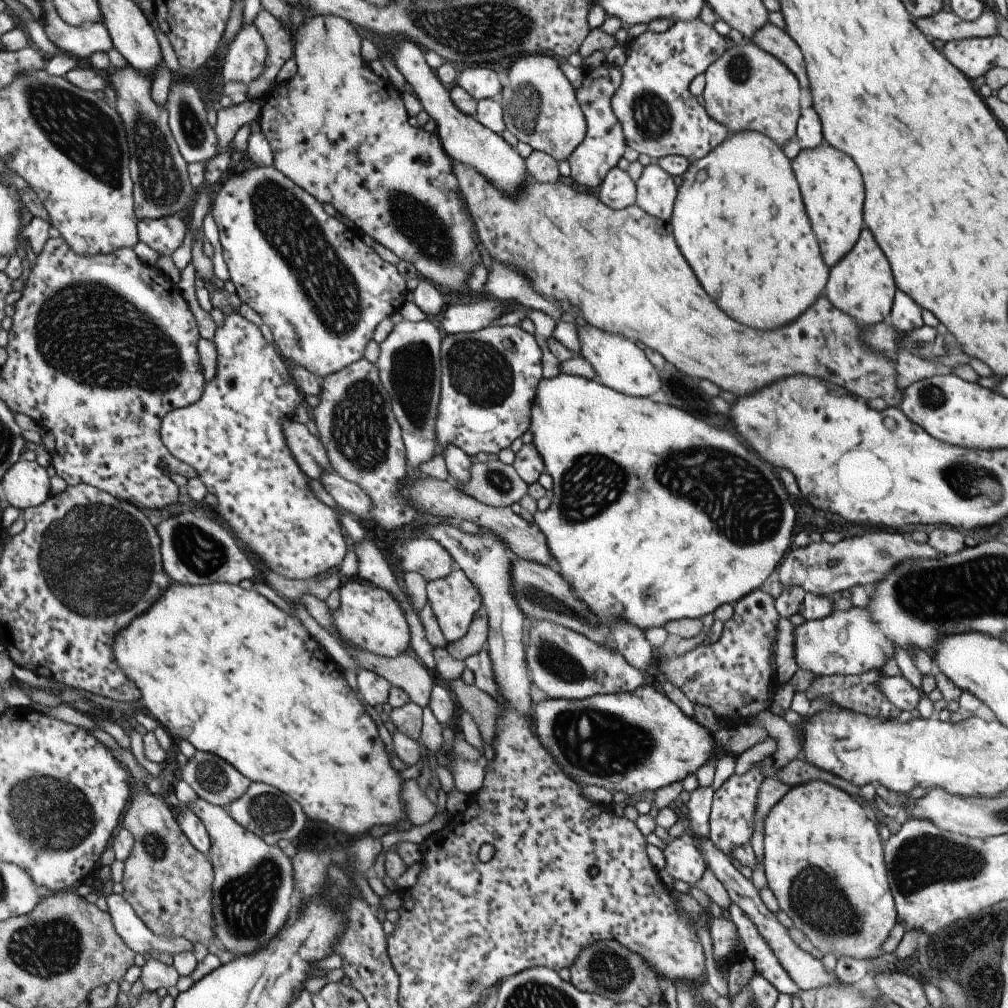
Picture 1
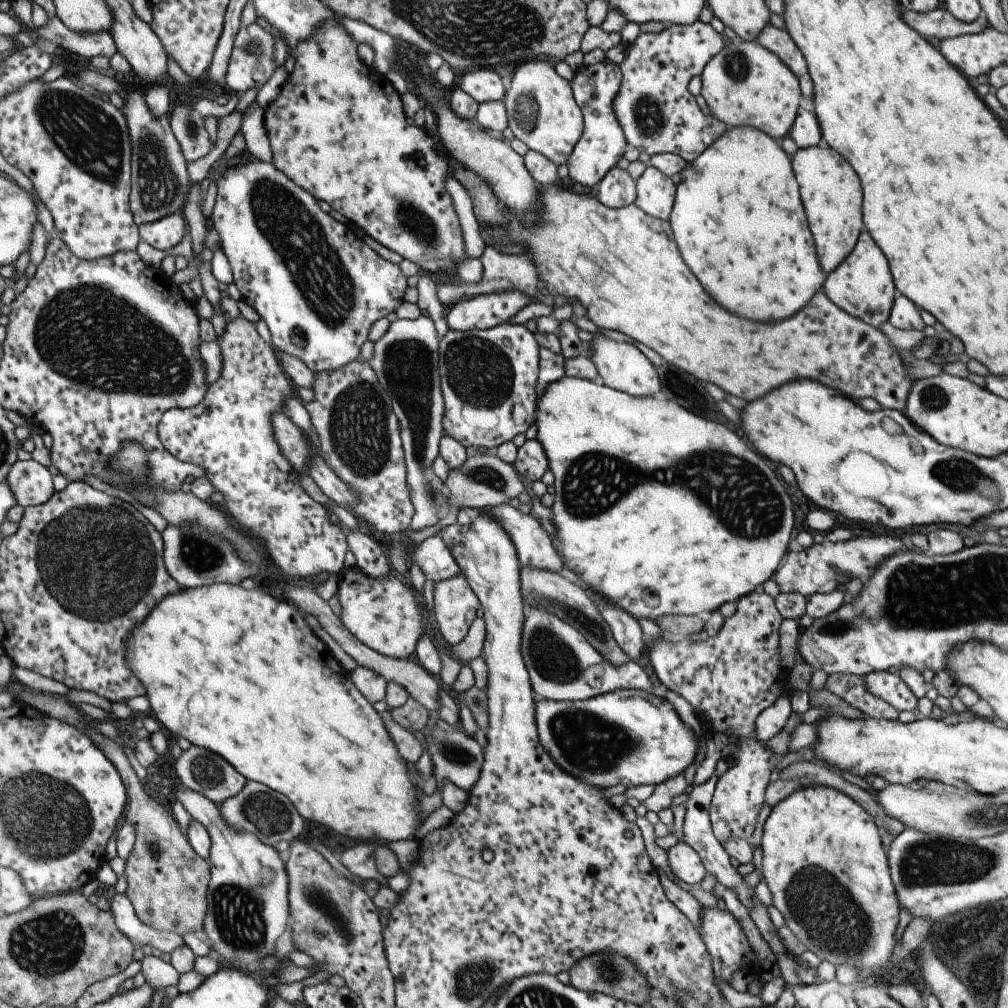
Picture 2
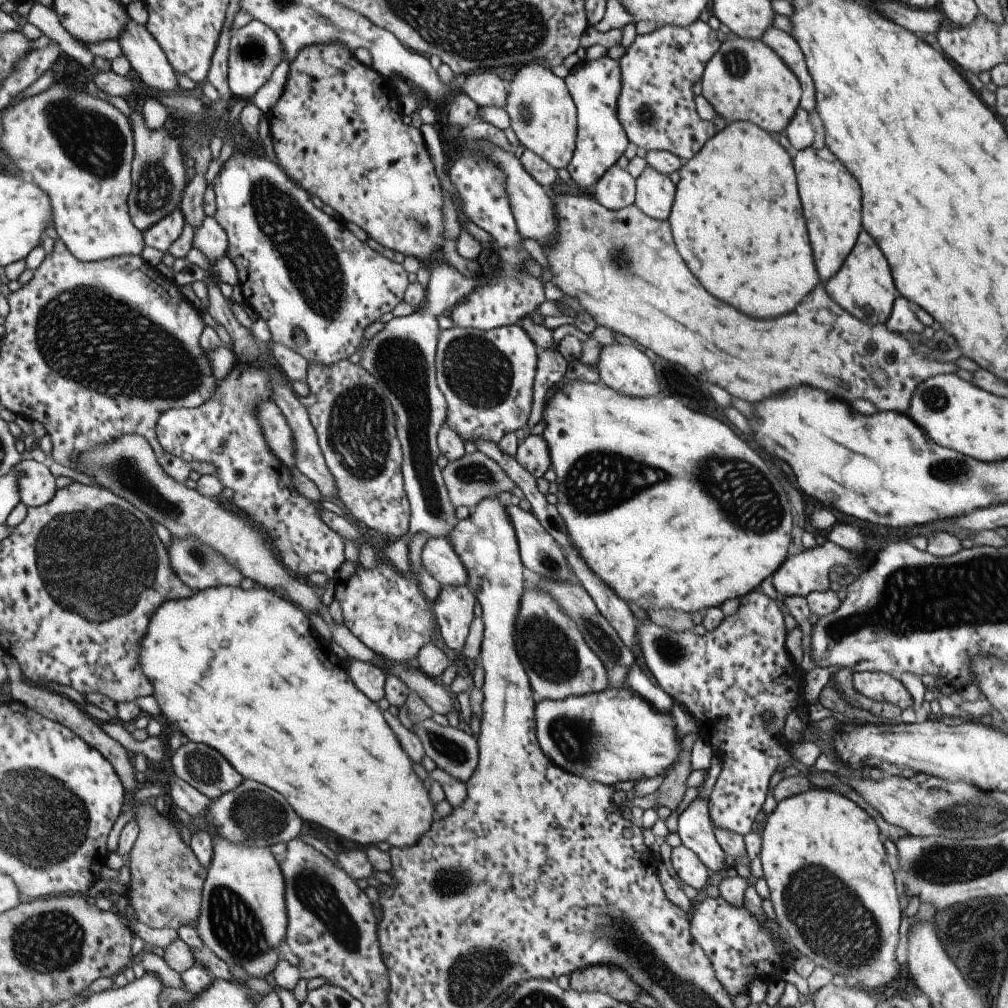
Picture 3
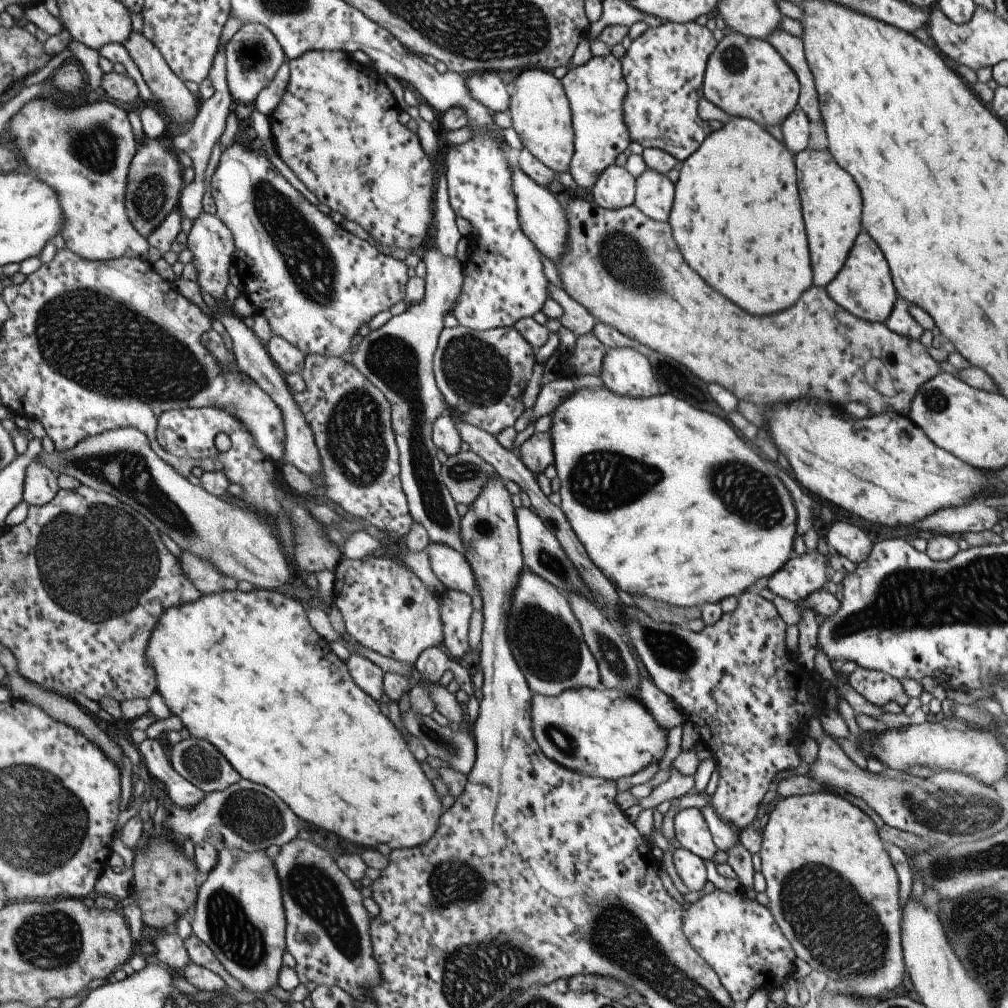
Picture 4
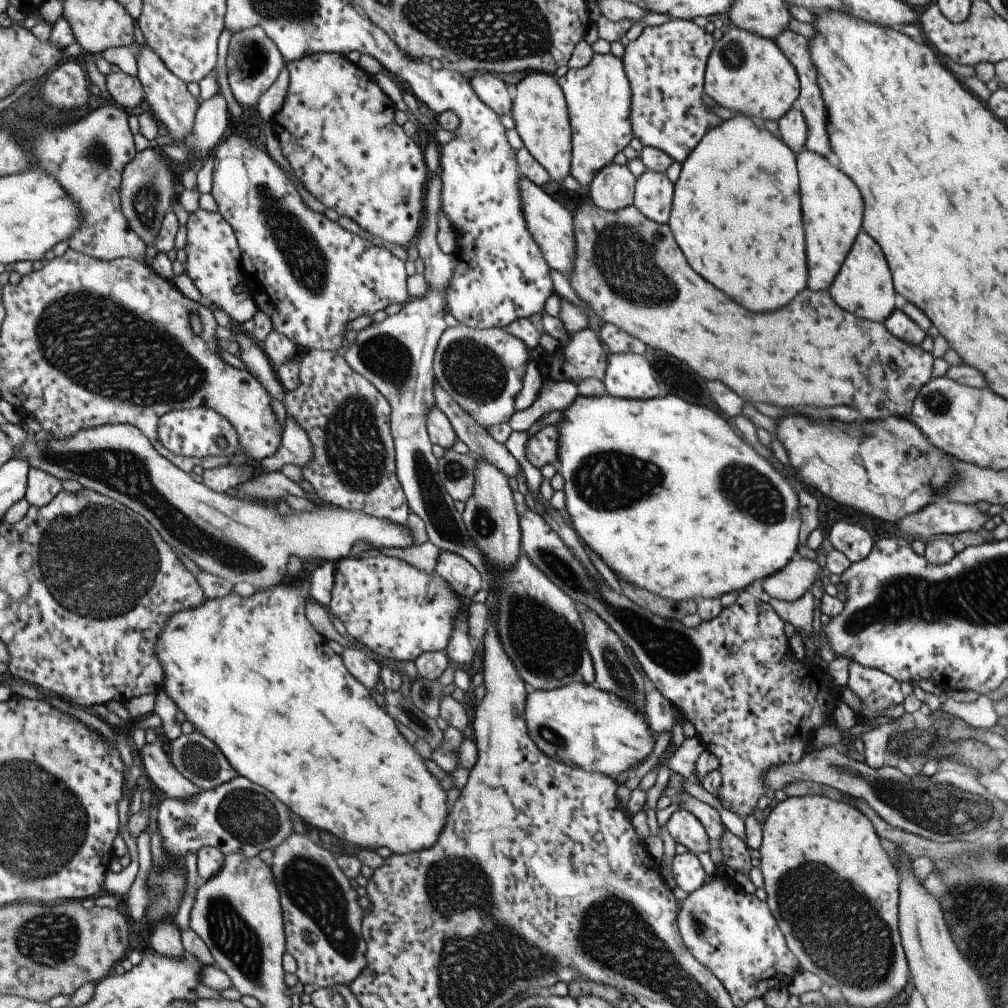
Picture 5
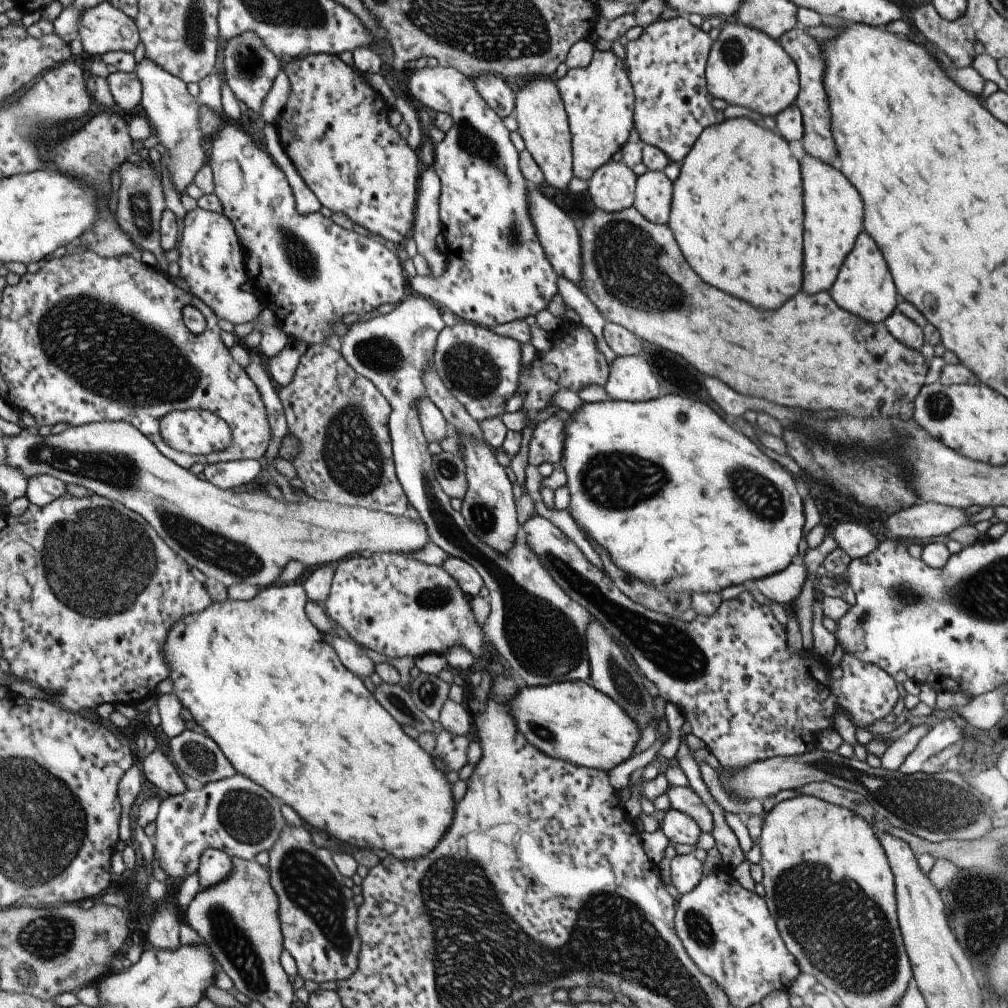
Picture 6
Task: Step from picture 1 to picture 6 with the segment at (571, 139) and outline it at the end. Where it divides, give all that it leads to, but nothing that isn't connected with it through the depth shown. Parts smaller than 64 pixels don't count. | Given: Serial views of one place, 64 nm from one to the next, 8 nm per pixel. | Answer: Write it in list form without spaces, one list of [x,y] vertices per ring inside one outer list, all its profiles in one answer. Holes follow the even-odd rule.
[[[533,79],[515,94],[513,118],[526,152],[534,159],[547,185],[563,190],[573,177],[572,147],[566,115],[557,88],[548,79]]]

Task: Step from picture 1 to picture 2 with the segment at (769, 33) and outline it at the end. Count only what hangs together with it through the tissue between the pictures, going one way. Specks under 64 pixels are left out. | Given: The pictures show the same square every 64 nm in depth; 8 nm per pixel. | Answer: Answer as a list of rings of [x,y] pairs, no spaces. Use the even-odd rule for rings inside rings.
[[[767,23],[757,34],[755,42],[770,50],[795,75],[801,95],[805,98],[813,96],[813,85],[807,72],[806,62],[801,51],[795,46],[786,30],[779,30]]]

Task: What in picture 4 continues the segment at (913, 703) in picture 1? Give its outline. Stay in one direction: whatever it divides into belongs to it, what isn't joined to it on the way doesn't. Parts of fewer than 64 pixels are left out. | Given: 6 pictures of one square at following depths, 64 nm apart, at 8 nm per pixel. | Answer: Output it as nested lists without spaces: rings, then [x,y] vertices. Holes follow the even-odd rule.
[[[857,667],[848,675],[849,686],[867,702],[882,706],[897,703],[904,706],[908,696],[899,681],[880,671]]]

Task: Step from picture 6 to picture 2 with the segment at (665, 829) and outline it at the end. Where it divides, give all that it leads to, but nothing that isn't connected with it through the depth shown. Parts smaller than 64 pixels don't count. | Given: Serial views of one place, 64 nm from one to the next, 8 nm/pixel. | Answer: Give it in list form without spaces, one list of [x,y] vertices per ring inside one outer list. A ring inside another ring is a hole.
[[[714,771],[709,780],[696,787],[693,786],[691,792],[684,798],[683,806],[685,808],[685,815],[682,827],[682,841],[695,851],[695,854],[701,859],[704,869],[717,880],[718,886],[722,888],[731,888],[731,890],[737,894],[737,898],[741,900],[741,904],[749,910],[749,908],[753,906],[753,886],[743,882],[743,878],[739,875],[737,869],[731,866],[729,856],[725,852],[725,849],[715,840],[711,832],[708,810],[717,779]]]

